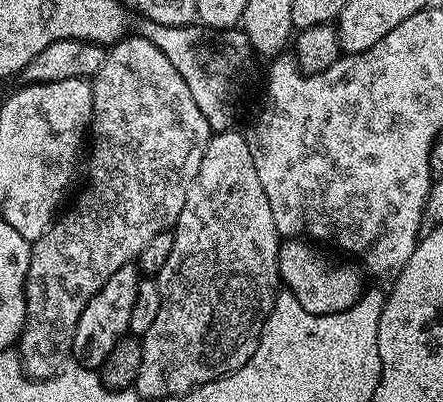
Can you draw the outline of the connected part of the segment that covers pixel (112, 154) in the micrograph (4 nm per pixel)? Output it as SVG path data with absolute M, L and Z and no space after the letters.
M127 37L119 43L113 44L106 52L104 65L100 65L98 72L92 76L94 115L90 119L88 132L89 138L92 140L88 147L88 155L90 151L90 184L79 193L78 200L74 204L71 202L55 218L50 228L41 237L33 240L30 248L30 265L26 278L26 320L22 336L16 344L16 350L22 359L23 372L31 381L50 379L67 366L72 355L72 337L76 337L76 325L80 325L80 313L84 313L84 305L88 305L88 301L92 301L92 297L96 297L96 293L100 293L100 289L104 289L104 281L108 281L108 277L112 277L112 273L116 273L116 269L134 263L139 253L144 249L144 245L148 245L148 241L152 241L152 237L156 237L156 233L169 231L177 223L180 209L184 209L186 191L192 185L192 181L200 169L204 149L212 134L212 128L208 125L208 121L204 121L204 113L200 113L196 101L192 101L192 93L188 93L188 85L184 85L184 77L180 77L180 73L176 73L176 65L172 65L172 61L168 61L168 57L164 57L164 53L160 53L160 49L156 49L156 45L152 45L152 41L148 41L144 37L137 38Z

